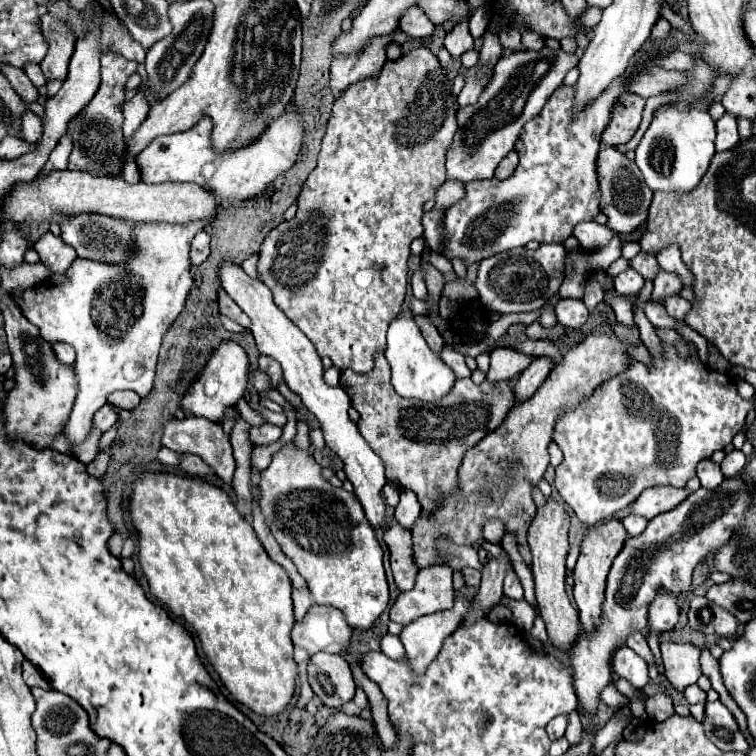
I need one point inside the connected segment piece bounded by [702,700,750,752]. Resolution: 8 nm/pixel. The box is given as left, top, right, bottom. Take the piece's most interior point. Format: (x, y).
(720, 727)

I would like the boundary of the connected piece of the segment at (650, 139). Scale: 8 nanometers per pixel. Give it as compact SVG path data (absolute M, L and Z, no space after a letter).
M660 106L654 112L654 120L646 130L642 142L636 148L636 164L650 190L662 190L668 194L692 192L708 170L714 156L716 126L708 112L678 112L668 106Z

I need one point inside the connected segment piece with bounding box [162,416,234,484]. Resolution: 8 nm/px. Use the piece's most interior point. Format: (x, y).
(199, 436)

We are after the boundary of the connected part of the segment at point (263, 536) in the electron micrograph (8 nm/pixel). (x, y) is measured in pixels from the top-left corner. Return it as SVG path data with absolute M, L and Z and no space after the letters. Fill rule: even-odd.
M254 504L254 530L256 530L256 534L258 534L258 538L260 538L260 542L262 542L262 546L266 548L266 552L268 552L268 556L274 560L274 562L278 562L286 572L288 572L288 576L290 576L290 580L292 580L292 584L294 584L294 588L298 588L298 590L302 590L302 588L308 588L308 584L306 584L306 580L298 574L298 570L296 570L296 566L294 566L294 562L280 550L280 546L278 546L278 542L274 540L274 536L270 534L270 530L266 528L266 524L264 524L264 520L262 520L262 514L260 514L260 508L258 508L258 504Z

